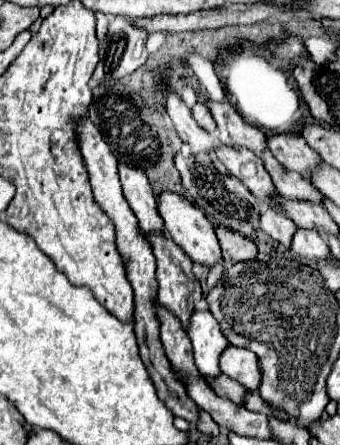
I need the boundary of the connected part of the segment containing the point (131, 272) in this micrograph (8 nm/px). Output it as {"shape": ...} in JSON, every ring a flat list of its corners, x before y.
{"shape":[[86,117,86,121,78,121,78,145,82,145,82,159,86,161,86,169,90,173,90,183,92,183,92,191,94,191,94,199,98,201,98,205,106,211,106,215,114,221,116,227,116,247,118,253,124,259,124,267,126,267,126,275,128,281,134,287,134,333,138,339,138,347,140,347,140,355,144,365,150,371,150,377,158,389,158,397,162,397,162,401,166,403,166,407,176,415,182,417,186,421,196,423,198,419,198,407,194,405,194,401,190,401,190,395,186,393,186,387,176,381,172,371,172,365,162,349,160,337,158,337,158,317,156,317,156,291,158,291,158,283,154,277,154,269,156,269,156,261,152,255,152,249,148,245,148,241,142,237,138,221,134,217,134,211,128,207,124,193,122,193,122,185,118,179,118,161,114,157,114,153,110,151,110,147,106,145,102,133,98,131,98,127]]}

